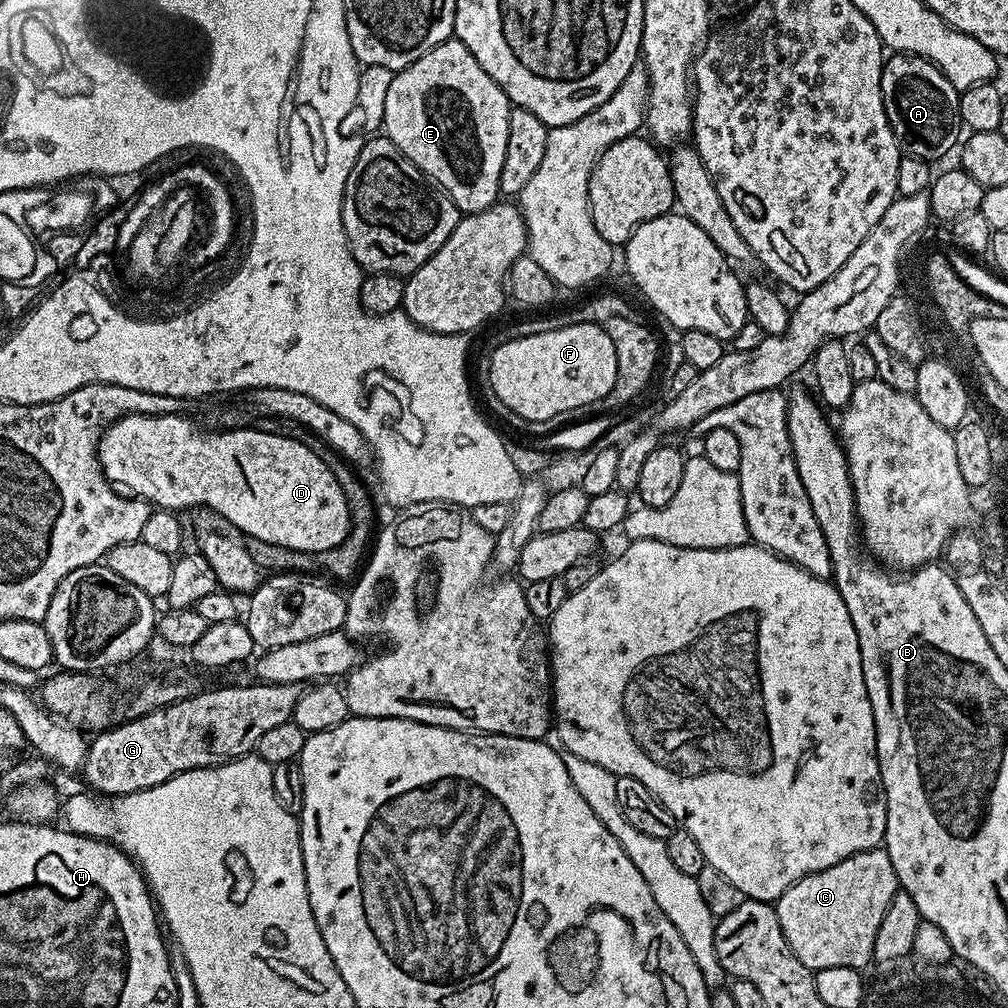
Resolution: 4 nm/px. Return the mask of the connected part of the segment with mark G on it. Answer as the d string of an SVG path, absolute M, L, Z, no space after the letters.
M232 684L229 688L212 688L209 692L197 691L185 700L154 710L145 716L134 716L115 726L97 731L91 737L82 767L84 780L93 793L104 798L134 794L182 774L186 770L213 768L227 760L247 757L255 749L258 738L273 726L292 719L302 688L300 684Z

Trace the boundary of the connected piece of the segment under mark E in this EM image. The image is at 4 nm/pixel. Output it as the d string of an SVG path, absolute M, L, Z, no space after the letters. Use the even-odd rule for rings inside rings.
M449 38L434 50L422 54L418 62L393 75L386 94L386 114L382 125L389 140L402 150L414 166L418 166L437 184L461 213L481 212L497 203L502 178L502 158L506 158L506 134L510 130L513 105L498 82L478 66L478 58L466 50L462 41Z

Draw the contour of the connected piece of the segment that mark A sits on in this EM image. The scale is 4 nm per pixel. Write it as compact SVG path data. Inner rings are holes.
M889 55L882 70L882 102L903 155L937 162L957 147L962 133L960 92L936 64L922 56Z

